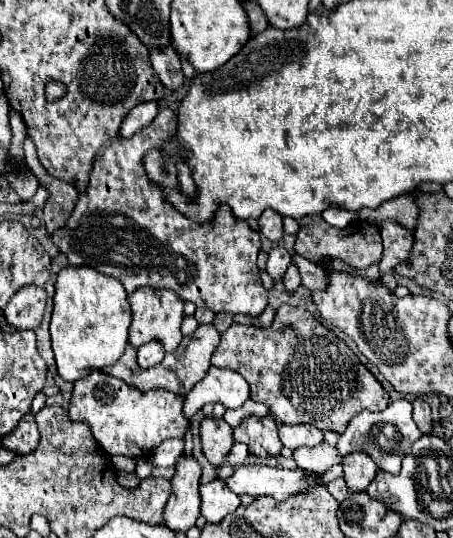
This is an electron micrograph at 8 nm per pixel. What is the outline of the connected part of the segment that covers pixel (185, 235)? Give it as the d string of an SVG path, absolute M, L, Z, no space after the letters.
M160 109L158 117L150 127L138 131L132 139L114 139L102 155L96 157L90 181L86 191L78 193L76 207L66 221L64 227L52 233L54 245L68 257L70 265L88 265L104 275L120 279L126 287L126 293L134 293L138 287L154 287L154 289L172 289L182 301L192 301L196 307L206 307L214 313L246 313L260 315L268 305L268 293L260 281L256 255L260 251L260 235L248 227L246 221L234 219L230 207L220 205L214 213L212 221L198 223L182 215L164 195L160 183L154 183L144 171L144 157L148 151L158 149L170 155L178 169L178 187L180 193L186 195L188 201L196 199L196 183L192 179L192 171L186 161L178 153L178 119L172 109Z

